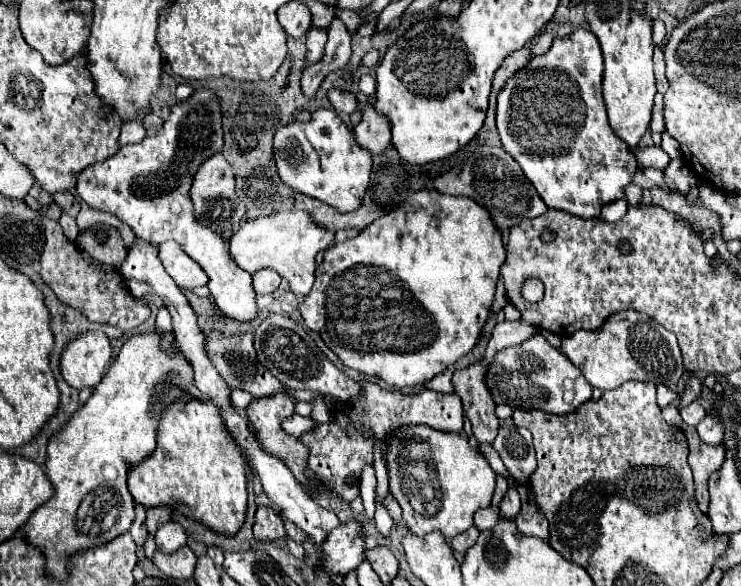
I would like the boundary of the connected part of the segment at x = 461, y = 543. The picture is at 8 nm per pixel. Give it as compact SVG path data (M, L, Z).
M469 528L463 536L459 534L457 538L453 538L453 540L451 540L451 546L453 546L455 550L459 550L459 552L467 552L467 550L477 542L479 534L481 534L481 532L479 532L477 528Z

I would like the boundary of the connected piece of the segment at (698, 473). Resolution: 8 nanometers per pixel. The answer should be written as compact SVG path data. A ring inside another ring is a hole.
M685 422L681 425L681 430L687 436L689 442L689 466L693 470L693 478L695 478L695 486L697 486L697 500L701 510L707 510L709 504L709 490L707 490L707 480L709 476L721 468L723 460L725 460L725 446L717 444L717 446L709 446L705 442L701 442L699 434L695 427L687 425Z

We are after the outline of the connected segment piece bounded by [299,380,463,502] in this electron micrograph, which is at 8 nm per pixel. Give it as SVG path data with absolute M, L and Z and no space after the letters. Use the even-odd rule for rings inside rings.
M361 382L361 398L351 404L341 404L337 412L333 412L331 422L317 424L311 432L305 432L299 440L309 448L309 470L313 476L333 494L337 494L343 502L353 502L359 498L359 480L365 466L373 466L373 450L379 446L383 458L387 454L389 438L397 434L397 430L405 426L429 426L441 432L455 432L463 430L463 406L457 394L441 394L435 390L423 390L419 394L403 394L381 388L375 382ZM361 430L371 430L373 438L365 436Z

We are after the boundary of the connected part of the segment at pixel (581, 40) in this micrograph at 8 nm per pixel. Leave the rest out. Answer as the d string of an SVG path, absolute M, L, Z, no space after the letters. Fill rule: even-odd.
M575 30L565 40L557 40L555 38L553 40L553 46L545 54L531 58L531 62L527 66L523 66L521 70L517 70L517 74L513 74L505 82L505 86L501 88L501 94L497 96L497 130L499 130L499 136L501 136L503 148L517 160L517 164L523 170L523 174L531 180L531 184L535 186L537 194L547 204L547 208L569 212L571 216L587 218L587 220L589 218L597 218L601 214L601 208L605 204L625 198L625 186L633 182L633 176L637 172L637 160L635 160L631 148L625 142L621 142L621 138L609 126L607 112L605 112L605 102L603 102L603 94L601 94L601 78L603 78L603 54L601 54L601 48L599 48L599 42L597 42L595 34L591 30Z

